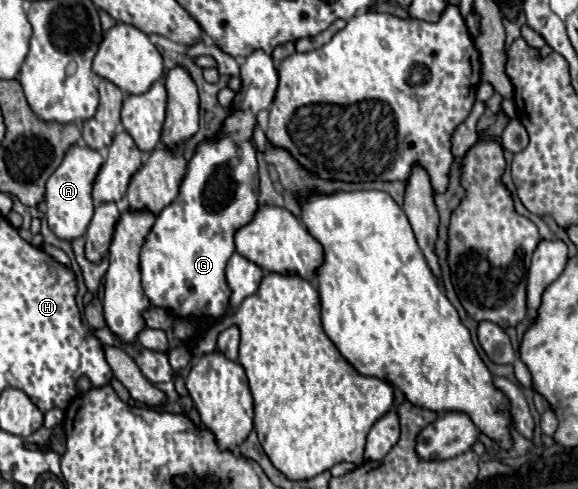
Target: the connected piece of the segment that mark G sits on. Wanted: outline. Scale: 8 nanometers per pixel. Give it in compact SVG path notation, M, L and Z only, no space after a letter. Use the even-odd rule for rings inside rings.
M254 51L246 57L242 69L242 89L236 97L236 111L226 119L222 137L198 145L188 173L180 185L180 193L158 217L142 247L142 285L154 307L164 307L178 317L222 317L228 311L230 289L224 269L234 249L234 231L246 225L258 209L258 163L252 145L252 129L256 111L268 109L276 87L278 71L272 55ZM226 165L234 181L232 199L222 209L212 209L204 201L204 187L216 167Z

